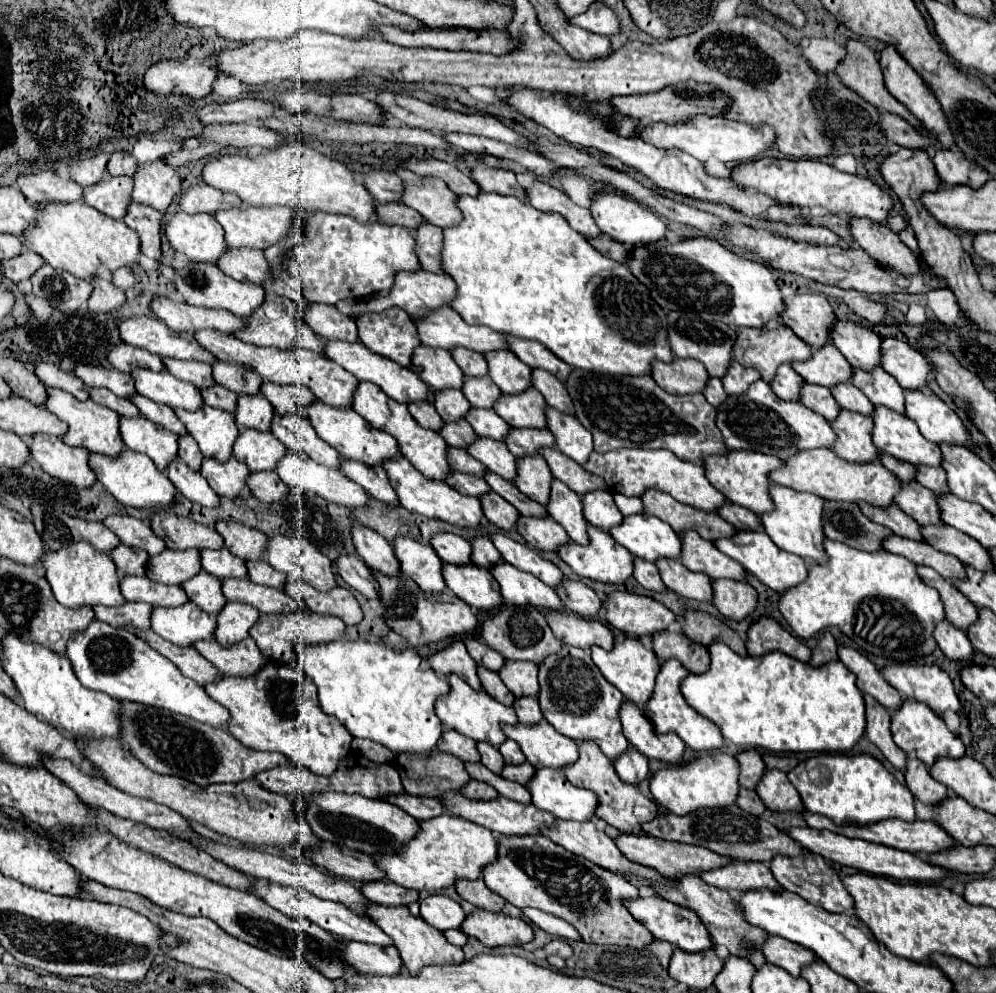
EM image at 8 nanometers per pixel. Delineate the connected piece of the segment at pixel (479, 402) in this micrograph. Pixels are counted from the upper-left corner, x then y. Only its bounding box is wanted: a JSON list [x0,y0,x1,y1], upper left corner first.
[462,376,502,408]

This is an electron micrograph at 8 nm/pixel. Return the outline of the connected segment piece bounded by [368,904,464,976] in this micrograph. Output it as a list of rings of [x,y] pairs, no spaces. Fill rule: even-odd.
[[[370,904],[368,908],[370,912],[370,918],[376,920],[376,924],[392,938],[394,946],[398,948],[400,956],[402,956],[402,962],[406,966],[406,970],[412,974],[412,976],[418,976],[420,970],[424,966],[438,966],[438,964],[462,964],[464,960],[464,952],[462,948],[458,946],[452,946],[444,934],[436,928],[432,928],[430,924],[426,924],[422,918],[414,918],[408,908],[384,908],[384,906],[376,906],[376,904]]]

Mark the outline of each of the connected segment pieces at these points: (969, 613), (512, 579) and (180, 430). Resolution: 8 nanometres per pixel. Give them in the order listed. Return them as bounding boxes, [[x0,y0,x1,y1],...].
[[918,566,978,630],[492,562,564,612],[130,394,188,436]]

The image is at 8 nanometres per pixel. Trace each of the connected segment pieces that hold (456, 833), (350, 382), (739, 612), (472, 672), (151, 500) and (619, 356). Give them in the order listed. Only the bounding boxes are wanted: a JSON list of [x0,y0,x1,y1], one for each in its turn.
[[376,814,498,892],[196,330,358,410],[712,580,758,622],[428,642,482,692],[90,450,176,510],[442,192,674,376]]

